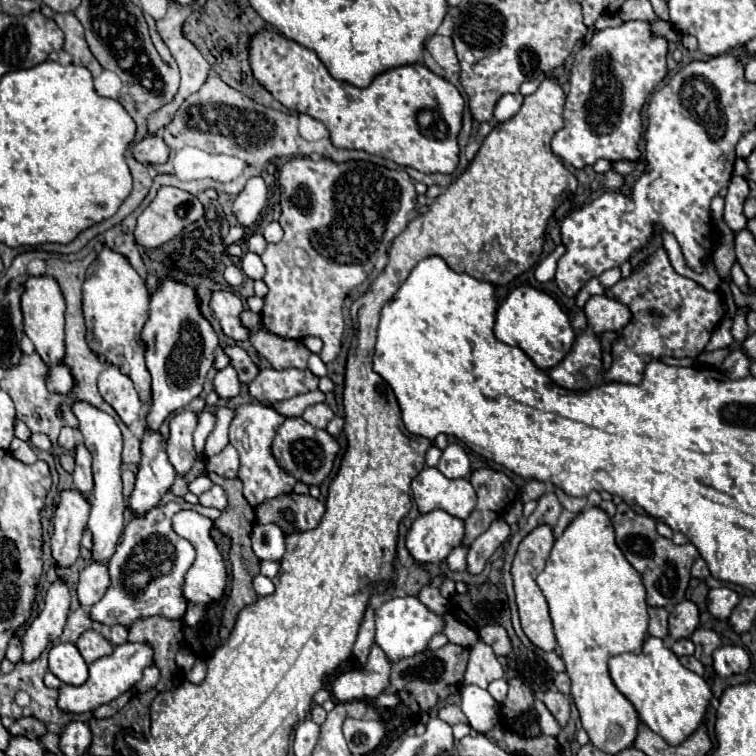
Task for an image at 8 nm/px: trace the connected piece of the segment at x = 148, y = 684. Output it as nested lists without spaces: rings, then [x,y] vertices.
[[[152,664],[142,672],[142,680],[134,686],[138,692],[146,692],[146,690],[150,690],[153,688],[160,678],[160,671],[156,667],[155,664]]]

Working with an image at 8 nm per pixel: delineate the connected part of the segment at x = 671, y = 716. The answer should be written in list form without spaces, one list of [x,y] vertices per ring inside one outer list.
[[[646,636],[640,654],[618,654],[608,662],[614,686],[632,702],[640,720],[668,744],[686,740],[702,722],[706,706],[712,700],[710,685],[696,672],[684,668],[664,640]]]

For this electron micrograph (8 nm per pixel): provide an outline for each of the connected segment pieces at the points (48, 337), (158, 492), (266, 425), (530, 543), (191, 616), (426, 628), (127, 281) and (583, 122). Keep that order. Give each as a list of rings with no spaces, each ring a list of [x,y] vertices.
[[[34,276],[24,284],[22,294],[22,314],[24,314],[24,332],[32,340],[36,352],[44,360],[48,374],[46,384],[52,394],[70,396],[72,388],[76,388],[76,380],[68,364],[64,364],[64,298],[52,276]]]
[[[146,426],[140,452],[142,460],[136,474],[136,486],[128,502],[134,514],[144,514],[146,510],[154,508],[176,478],[176,472],[166,454],[166,438],[160,432],[154,432]]]
[[[250,402],[240,408],[236,408],[236,416],[230,424],[230,444],[240,454],[240,472],[238,478],[244,484],[244,498],[252,508],[258,508],[264,500],[272,500],[272,496],[280,496],[284,492],[292,492],[296,480],[286,474],[272,456],[272,440],[278,430],[278,426],[284,422],[284,418],[274,412],[272,406],[264,406],[260,402]]]
[[[540,524],[520,542],[518,552],[514,556],[514,562],[512,562],[514,592],[516,592],[516,604],[518,604],[518,612],[520,612],[522,630],[534,646],[538,646],[540,650],[546,650],[546,652],[556,650],[556,636],[554,636],[554,630],[552,630],[550,614],[548,614],[548,602],[546,602],[544,594],[540,592],[540,588],[536,586],[536,576],[544,570],[544,562],[546,562],[546,556],[550,554],[550,550],[552,550],[552,544],[554,544],[552,528],[548,524]]]
[[[182,510],[172,518],[172,528],[178,536],[186,538],[196,550],[196,560],[194,560],[192,568],[186,572],[186,578],[184,578],[184,598],[186,598],[186,604],[188,604],[188,612],[184,612],[184,616],[182,616],[184,626],[196,626],[204,618],[208,606],[222,598],[226,578],[228,578],[226,576],[226,566],[224,566],[224,558],[222,558],[216,542],[210,536],[210,530],[212,530],[212,520],[210,518],[200,516],[198,512],[192,512],[192,510]]]
[[[406,596],[406,598],[392,598],[390,602],[384,602],[376,612],[376,636],[374,642],[376,646],[382,648],[386,658],[392,660],[402,660],[408,656],[414,656],[422,652],[430,640],[430,636],[442,632],[442,616],[430,612],[416,596]]]
[[[104,248],[98,254],[94,270],[86,276],[82,286],[84,302],[84,322],[90,336],[90,348],[96,352],[98,358],[110,360],[124,372],[132,382],[144,406],[152,404],[152,378],[148,376],[148,368],[144,364],[144,344],[140,344],[140,332],[144,322],[148,320],[148,300],[150,294],[146,290],[144,280],[136,274],[136,270],[128,264],[128,260]]]
[[[630,20],[616,28],[604,28],[592,36],[590,42],[582,46],[582,50],[574,56],[574,64],[570,70],[570,92],[566,98],[564,108],[564,126],[552,138],[552,152],[562,158],[566,164],[574,168],[592,166],[596,160],[606,158],[610,162],[618,160],[638,160],[638,140],[642,130],[640,110],[654,92],[656,84],[666,76],[666,54],[668,54],[668,40],[662,36],[652,34],[650,22]]]

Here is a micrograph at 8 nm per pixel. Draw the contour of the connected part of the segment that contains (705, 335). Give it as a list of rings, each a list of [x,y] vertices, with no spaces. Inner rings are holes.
[[[658,250],[626,280],[606,290],[606,294],[626,304],[634,318],[624,328],[622,338],[612,348],[612,366],[606,372],[606,382],[638,384],[644,376],[648,362],[658,358],[696,358],[710,342],[712,330],[722,320],[722,298],[718,292],[706,292],[694,280],[684,278],[670,266],[666,250]],[[660,310],[664,318],[656,318],[650,312]]]

